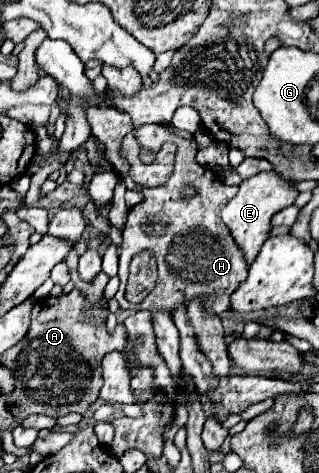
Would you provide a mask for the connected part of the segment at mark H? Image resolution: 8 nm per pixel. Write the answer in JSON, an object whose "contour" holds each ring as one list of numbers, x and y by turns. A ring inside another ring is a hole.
{"contour":[[108,108,85,109,86,118,92,126,92,134,98,136,106,144,106,156,108,162,114,166,114,170,122,168,122,180,128,190,136,190,144,196,144,200,130,208,128,222,122,232,122,254,120,254,120,290,116,292,116,300,122,308,128,310,150,310,150,312,168,312,172,316,172,308,176,304,188,304,200,296,204,300,204,310,222,314,230,310,230,294,236,290,236,286,246,278,248,262,244,260,244,252,240,252,240,246,236,240,232,240,232,234,228,232,228,226,220,220,222,208,236,196,238,186,226,186,212,170,200,166,196,162,198,144,194,140,180,138,168,130,164,130,166,140,172,140,178,146,174,172,170,180,160,188,140,188,132,182,128,176,128,162,118,158,118,148,124,138,124,134,134,132,130,116,126,112,108,110],[184,188,194,188,196,194,190,198,184,198,180,192],[140,250,150,250,156,256,158,262,158,282,154,292,148,294,148,298,142,304,134,304,126,300,126,284,128,284,128,262,134,254]]}

